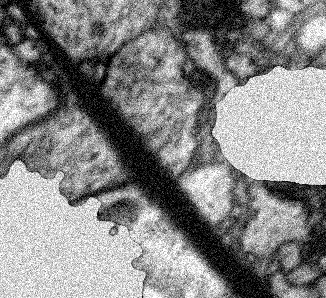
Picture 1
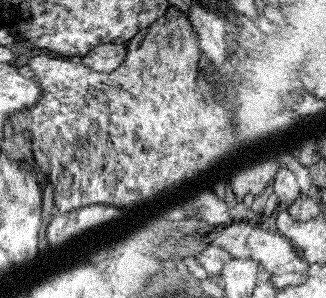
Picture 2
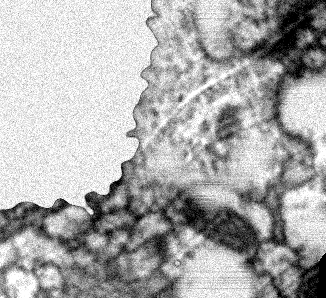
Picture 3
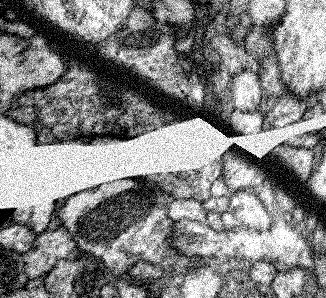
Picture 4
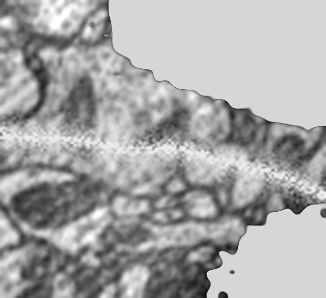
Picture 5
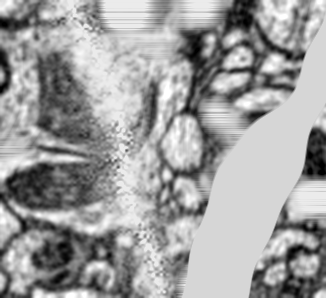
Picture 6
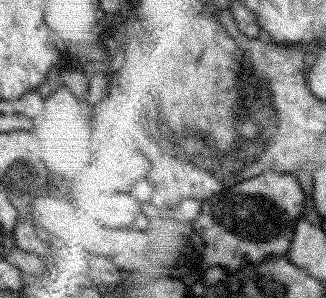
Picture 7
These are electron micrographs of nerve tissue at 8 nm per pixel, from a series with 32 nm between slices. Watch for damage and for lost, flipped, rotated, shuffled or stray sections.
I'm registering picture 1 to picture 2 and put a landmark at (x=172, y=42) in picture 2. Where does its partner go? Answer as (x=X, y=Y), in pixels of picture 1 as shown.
(x=157, y=55)

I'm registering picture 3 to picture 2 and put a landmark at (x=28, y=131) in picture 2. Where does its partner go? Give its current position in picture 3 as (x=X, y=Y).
(x=286, y=157)

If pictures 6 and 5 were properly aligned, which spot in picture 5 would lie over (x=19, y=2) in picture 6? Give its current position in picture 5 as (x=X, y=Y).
(x=69, y=19)

